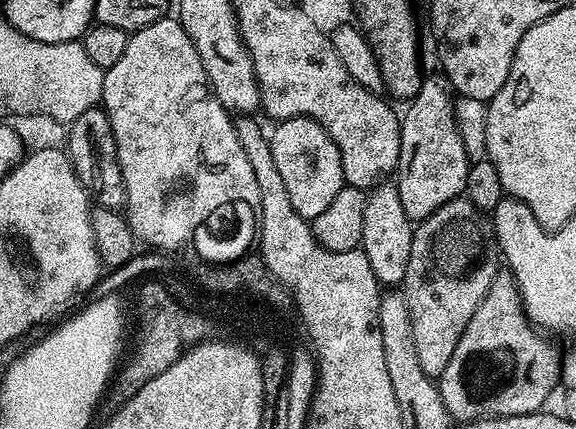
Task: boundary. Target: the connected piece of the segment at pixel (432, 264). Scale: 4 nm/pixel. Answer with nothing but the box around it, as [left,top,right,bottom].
[401,198,501,378]

